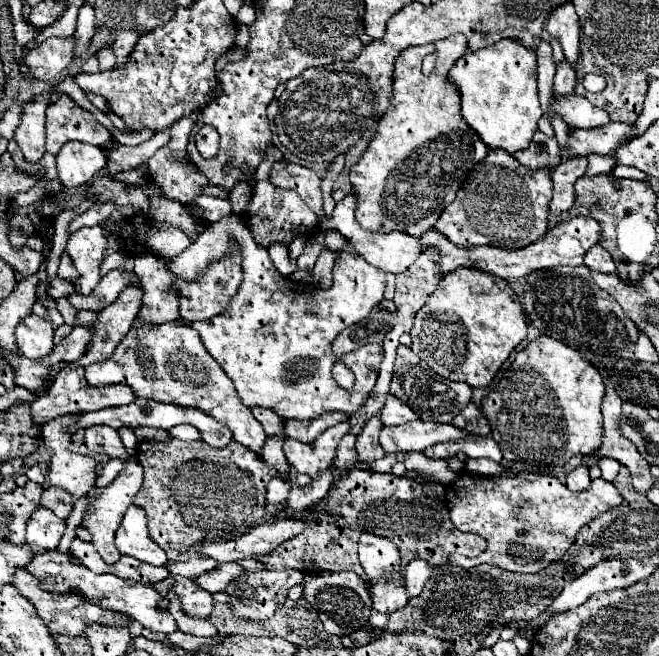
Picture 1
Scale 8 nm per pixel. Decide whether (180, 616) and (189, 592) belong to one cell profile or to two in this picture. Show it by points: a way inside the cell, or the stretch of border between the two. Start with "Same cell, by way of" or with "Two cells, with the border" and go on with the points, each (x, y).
Two cells, with the border (166, 600), (166, 596), (168, 595), (169, 589), (176, 589), (176, 592), (180, 595), (181, 605), (189, 615), (199, 616), (200, 618), (209, 618)

